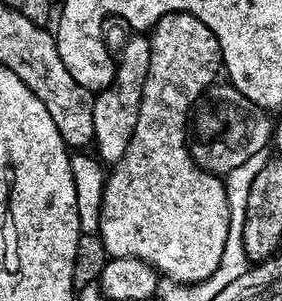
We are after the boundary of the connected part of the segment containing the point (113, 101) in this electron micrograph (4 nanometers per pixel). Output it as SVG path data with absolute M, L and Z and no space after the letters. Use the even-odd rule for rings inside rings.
M140 32L131 36L133 38L125 44L124 51L118 54L114 80L105 90L99 91L93 100L93 136L97 150L95 153L104 164L114 164L122 160L138 124L138 108L142 108L142 92L146 88L146 76L150 72L153 43Z

